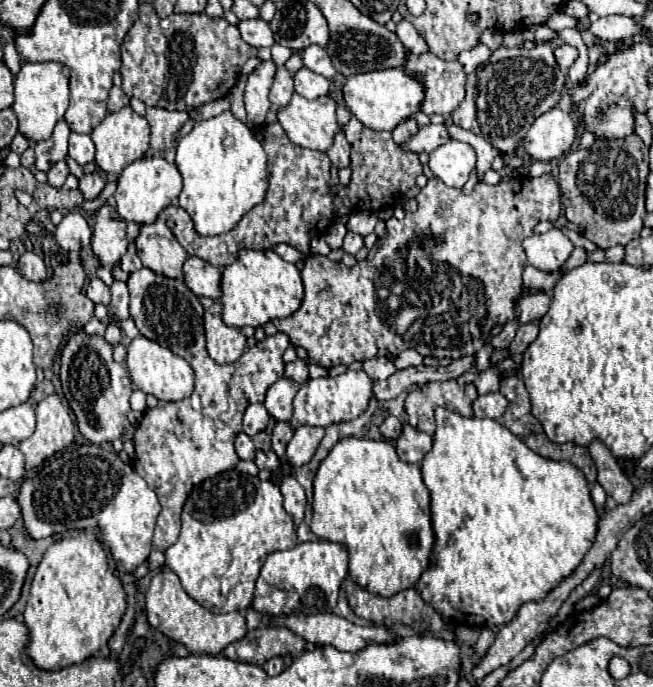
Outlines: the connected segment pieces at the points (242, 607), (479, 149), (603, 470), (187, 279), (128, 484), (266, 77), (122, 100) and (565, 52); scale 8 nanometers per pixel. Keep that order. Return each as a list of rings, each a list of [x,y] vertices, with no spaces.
[[[234,469],[204,481],[190,493],[180,537],[166,549],[166,565],[178,575],[184,591],[208,611],[246,611],[264,559],[296,543],[296,527],[282,507],[280,487]]]
[[[450,121],[446,125],[448,125],[448,131],[452,133],[452,137],[470,143],[476,149],[476,155],[478,155],[478,167],[476,167],[476,171],[478,171],[478,181],[482,181],[484,173],[490,169],[490,163],[498,155],[498,151],[486,139],[480,139],[478,135],[472,135],[472,131],[464,131],[462,127],[456,127]]]
[[[592,441],[588,449],[590,449],[590,455],[598,467],[598,483],[606,491],[604,511],[614,509],[616,505],[630,503],[632,493],[634,493],[634,485],[626,479],[626,475],[622,473],[620,465],[616,463],[616,459],[608,451],[608,447],[602,441]]]
[[[198,257],[186,259],[186,263],[184,263],[184,283],[188,285],[188,289],[194,295],[220,299],[222,297],[220,279],[222,279],[222,269],[212,267],[208,261],[198,259]]]
[[[82,445],[56,453],[40,467],[36,477],[24,479],[18,503],[22,507],[24,529],[34,539],[64,535],[68,529],[98,527],[100,539],[110,549],[116,569],[124,573],[134,573],[148,559],[156,517],[160,513],[154,489],[116,453],[104,451],[98,445]]]
[[[270,59],[270,61],[262,61],[248,75],[244,103],[246,103],[246,111],[248,111],[248,127],[250,129],[264,127],[266,113],[270,109],[268,93],[270,93],[272,81],[274,81],[274,73],[276,73],[276,63]]]
[[[112,87],[110,97],[108,97],[108,109],[114,113],[114,111],[120,111],[122,107],[126,107],[128,103],[130,103],[130,97],[120,87]]]
[[[560,45],[554,49],[554,57],[556,57],[556,63],[560,65],[562,71],[568,71],[572,67],[572,63],[576,61],[578,57],[578,51],[570,45]]]

